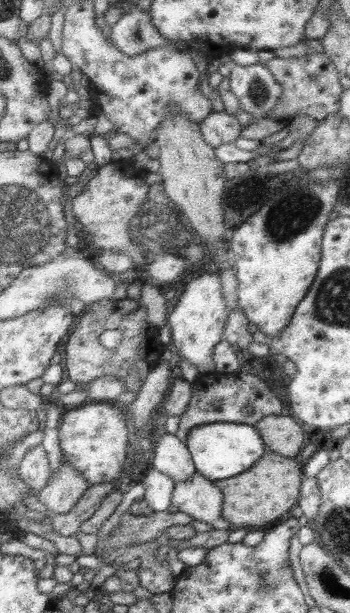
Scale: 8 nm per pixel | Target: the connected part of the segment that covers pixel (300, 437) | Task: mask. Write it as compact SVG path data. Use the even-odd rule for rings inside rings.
M267 416L254 427L261 434L268 451L293 459L301 450L305 450L307 428L294 417Z

